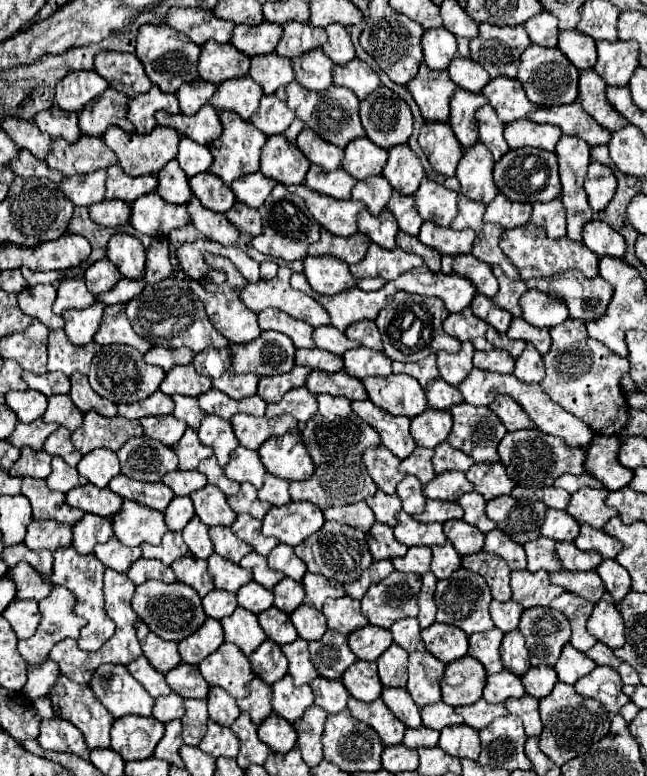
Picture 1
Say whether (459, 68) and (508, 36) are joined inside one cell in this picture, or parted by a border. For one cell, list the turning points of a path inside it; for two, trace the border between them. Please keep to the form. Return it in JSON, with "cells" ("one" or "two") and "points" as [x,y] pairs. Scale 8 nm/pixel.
{"cells":"two","points":[[470,58],[473,61],[476,61],[479,65],[481,65],[481,67],[483,67],[483,69],[486,71],[486,74],[489,74],[490,79]]}

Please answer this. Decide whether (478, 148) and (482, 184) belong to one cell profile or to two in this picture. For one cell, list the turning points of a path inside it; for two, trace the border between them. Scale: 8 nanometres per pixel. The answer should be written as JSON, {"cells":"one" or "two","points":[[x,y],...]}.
{"cells":"one","points":[[477,166]]}

